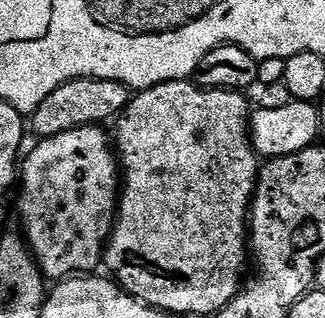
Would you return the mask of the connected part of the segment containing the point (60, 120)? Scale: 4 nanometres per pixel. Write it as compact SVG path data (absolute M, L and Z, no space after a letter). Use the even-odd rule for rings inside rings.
M101 78L70 80L69 82L65 82L65 86L57 86L57 90L53 90L53 94L49 94L49 98L45 98L45 102L41 102L41 106L37 106L37 110L30 113L30 131L32 133L36 132L36 137L42 138L65 134L65 130L77 130L90 124L96 126L106 125L108 123L106 120L114 121L120 112L124 112L127 109L127 103L130 102L132 95L132 89L127 88L121 82L109 82Z

